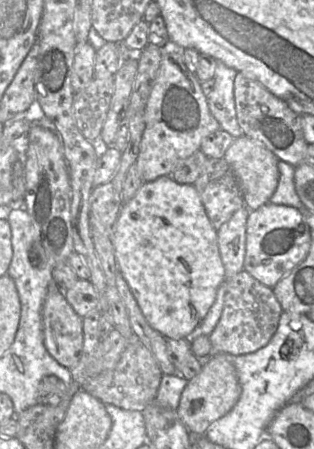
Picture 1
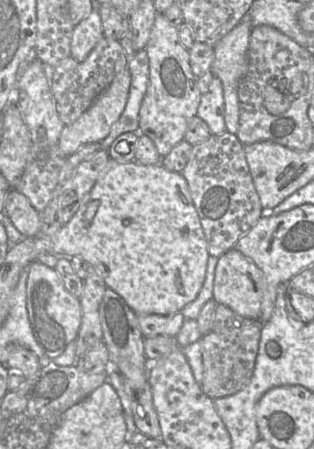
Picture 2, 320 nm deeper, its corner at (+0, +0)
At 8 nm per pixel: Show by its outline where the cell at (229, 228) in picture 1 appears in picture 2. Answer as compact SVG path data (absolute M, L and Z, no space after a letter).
M232 248L218 258L213 287L213 299L217 304L227 306L241 316L260 320L264 290L263 272L240 251Z

